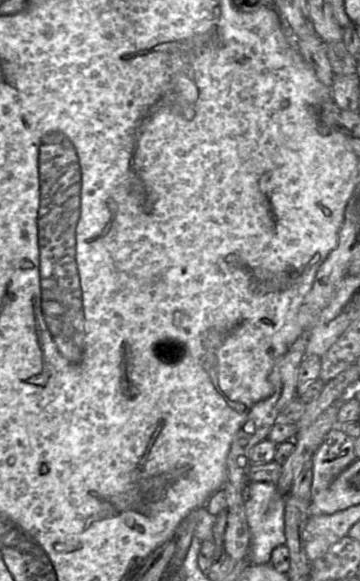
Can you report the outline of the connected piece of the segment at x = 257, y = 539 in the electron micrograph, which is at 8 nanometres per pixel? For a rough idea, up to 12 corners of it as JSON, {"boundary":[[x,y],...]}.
{"boundary":[[249,481],[244,503],[249,564],[286,543],[285,500],[272,482]]}

